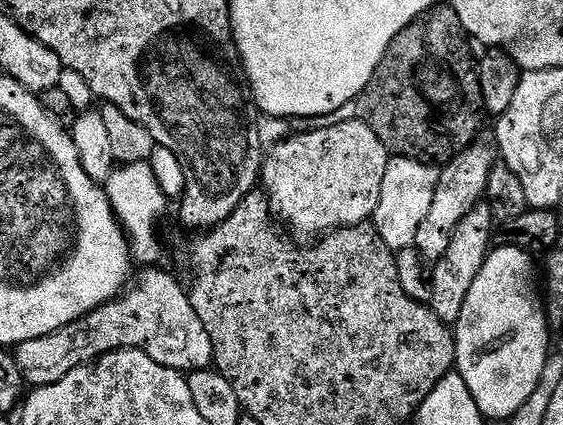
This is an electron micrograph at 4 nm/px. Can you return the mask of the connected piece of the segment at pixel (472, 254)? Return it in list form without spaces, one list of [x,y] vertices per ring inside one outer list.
[[[488,204],[474,206],[455,228],[451,236],[451,244],[447,244],[447,252],[436,259],[431,266],[431,288],[433,295],[428,305],[433,307],[435,316],[443,320],[446,326],[456,327],[459,316],[463,312],[463,304],[467,304],[467,292],[471,292],[471,284],[475,284],[475,276],[479,276],[479,268],[483,268],[485,257],[495,242],[495,223],[493,213]]]

